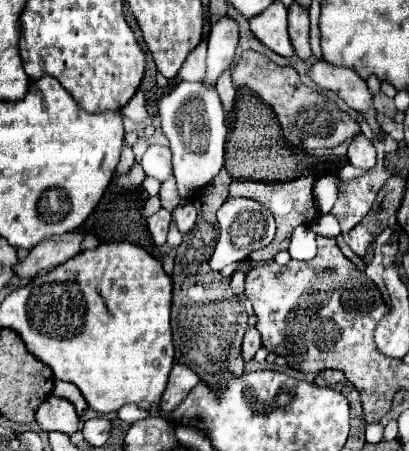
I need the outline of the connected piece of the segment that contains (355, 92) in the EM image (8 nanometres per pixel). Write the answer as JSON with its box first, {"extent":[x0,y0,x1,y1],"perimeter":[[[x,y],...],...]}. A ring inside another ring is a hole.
{"extent":[308,59,374,111],"perimeter":[[[320,59],[314,61],[308,75],[316,85],[334,91],[348,107],[356,111],[370,111],[374,105],[374,97],[370,95],[366,81],[350,67],[336,67]]]}

